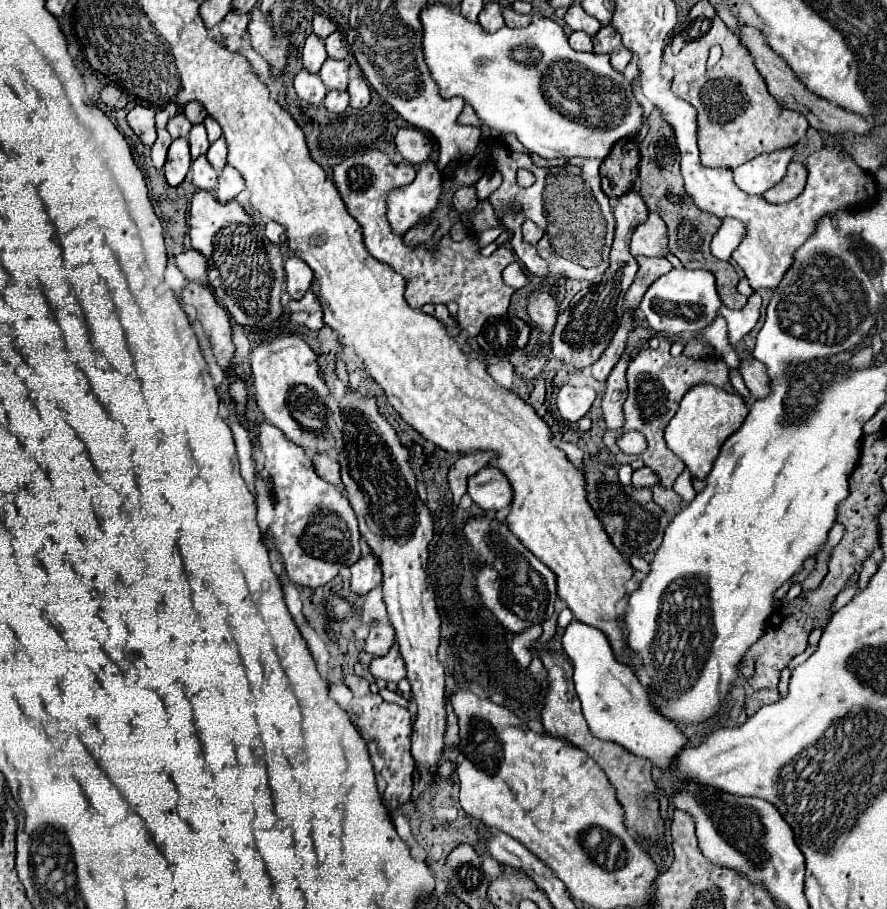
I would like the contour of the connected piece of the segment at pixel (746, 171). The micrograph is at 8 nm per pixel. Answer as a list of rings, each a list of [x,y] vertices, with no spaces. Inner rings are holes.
[[[792,148],[776,150],[770,154],[762,154],[738,168],[734,168],[734,182],[746,194],[764,194],[776,182],[780,182],[786,174],[786,166],[794,154]]]

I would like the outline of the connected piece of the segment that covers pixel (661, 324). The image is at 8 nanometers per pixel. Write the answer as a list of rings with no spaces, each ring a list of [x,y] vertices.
[[[672,268],[668,274],[658,278],[644,294],[640,302],[640,310],[652,330],[668,332],[668,334],[682,334],[682,332],[700,332],[710,322],[714,322],[718,308],[722,306],[714,274],[706,270],[686,270],[686,268]]]

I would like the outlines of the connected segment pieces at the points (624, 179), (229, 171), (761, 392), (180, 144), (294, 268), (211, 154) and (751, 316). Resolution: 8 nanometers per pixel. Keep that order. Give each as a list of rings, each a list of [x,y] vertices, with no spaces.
[[[620,140],[600,168],[602,190],[606,196],[622,196],[634,188],[638,178],[640,152],[632,140]]]
[[[226,166],[218,178],[218,186],[216,186],[216,198],[220,202],[230,202],[234,200],[240,192],[244,190],[244,182],[242,176],[238,174],[238,170],[234,170],[232,166]]]
[[[744,352],[740,356],[740,370],[738,370],[744,378],[746,388],[750,390],[750,394],[758,400],[758,398],[766,398],[770,394],[770,380],[766,374],[766,368],[748,352]]]
[[[178,138],[170,144],[168,150],[168,158],[164,164],[164,174],[166,174],[166,182],[170,186],[178,186],[190,168],[190,150],[188,150],[188,142]]]
[[[290,256],[284,262],[284,274],[286,274],[286,290],[288,290],[290,298],[300,300],[312,284],[310,266],[306,266],[306,262],[302,262],[300,258]]]
[[[218,138],[214,144],[210,144],[206,156],[208,156],[210,164],[220,172],[226,166],[226,140]]]
[[[756,292],[748,298],[748,304],[740,310],[730,310],[726,306],[720,308],[720,316],[726,318],[728,322],[728,334],[730,334],[730,344],[736,346],[746,332],[750,332],[760,318],[760,307],[762,299]]]

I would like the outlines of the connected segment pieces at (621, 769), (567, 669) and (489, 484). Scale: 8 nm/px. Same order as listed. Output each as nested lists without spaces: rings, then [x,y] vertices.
[[[602,742],[602,770],[606,772],[610,784],[616,788],[616,798],[624,808],[626,826],[634,824],[634,832],[648,836],[650,840],[662,838],[664,820],[660,816],[658,802],[646,802],[646,794],[654,794],[654,780],[652,780],[652,766],[648,760],[628,754],[624,748],[616,746],[614,742]]]
[[[540,650],[540,658],[544,662],[544,668],[548,670],[548,682],[550,682],[550,692],[546,696],[546,706],[542,710],[542,724],[546,728],[546,732],[554,738],[566,738],[566,742],[570,742],[572,746],[584,750],[592,760],[596,760],[600,764],[600,740],[594,738],[588,730],[588,724],[584,720],[574,684],[572,684],[572,666],[570,660],[566,658],[566,654],[556,654],[556,652],[548,652],[548,650]]]
[[[484,468],[468,480],[470,498],[484,510],[502,510],[512,502],[510,480],[496,468]]]

